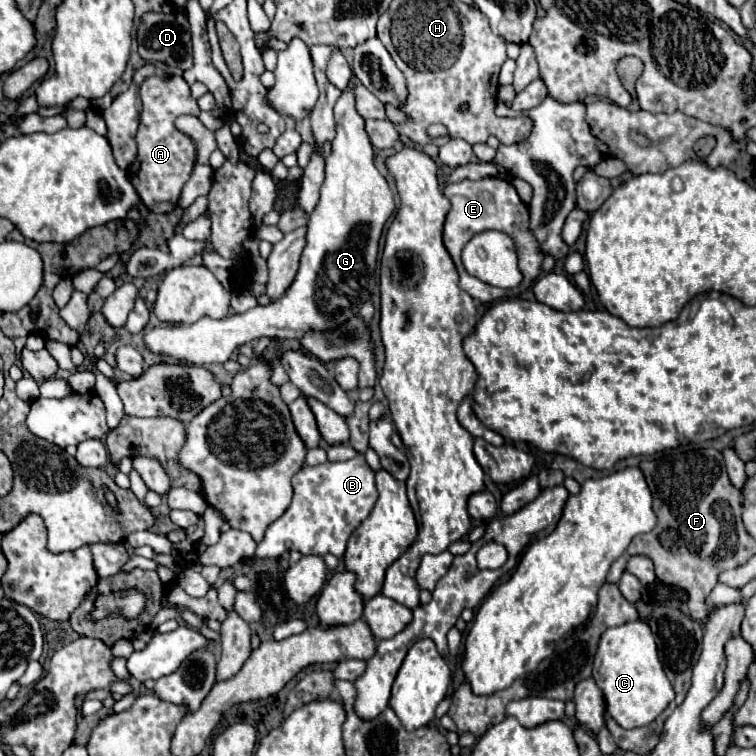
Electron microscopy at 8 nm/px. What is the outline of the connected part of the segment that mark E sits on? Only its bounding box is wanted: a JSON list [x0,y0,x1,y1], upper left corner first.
[444,177,544,303]

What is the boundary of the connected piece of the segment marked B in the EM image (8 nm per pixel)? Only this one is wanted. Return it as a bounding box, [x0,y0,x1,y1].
[256,455,378,559]

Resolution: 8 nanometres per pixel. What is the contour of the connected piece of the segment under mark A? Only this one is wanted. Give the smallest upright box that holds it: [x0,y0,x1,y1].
[128,77,200,213]

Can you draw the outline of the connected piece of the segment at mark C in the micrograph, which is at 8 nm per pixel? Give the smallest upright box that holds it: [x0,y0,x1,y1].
[592,619,674,729]

